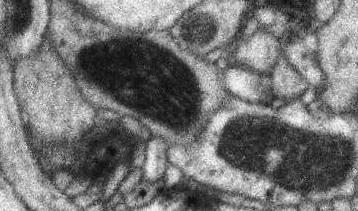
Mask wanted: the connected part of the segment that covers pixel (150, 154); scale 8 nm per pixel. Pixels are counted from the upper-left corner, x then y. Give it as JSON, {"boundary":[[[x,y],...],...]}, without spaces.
{"boundary":[[[156,136],[145,142],[145,163],[142,166],[143,182],[159,187],[170,163],[168,160],[170,145],[164,138],[156,138]]]}

